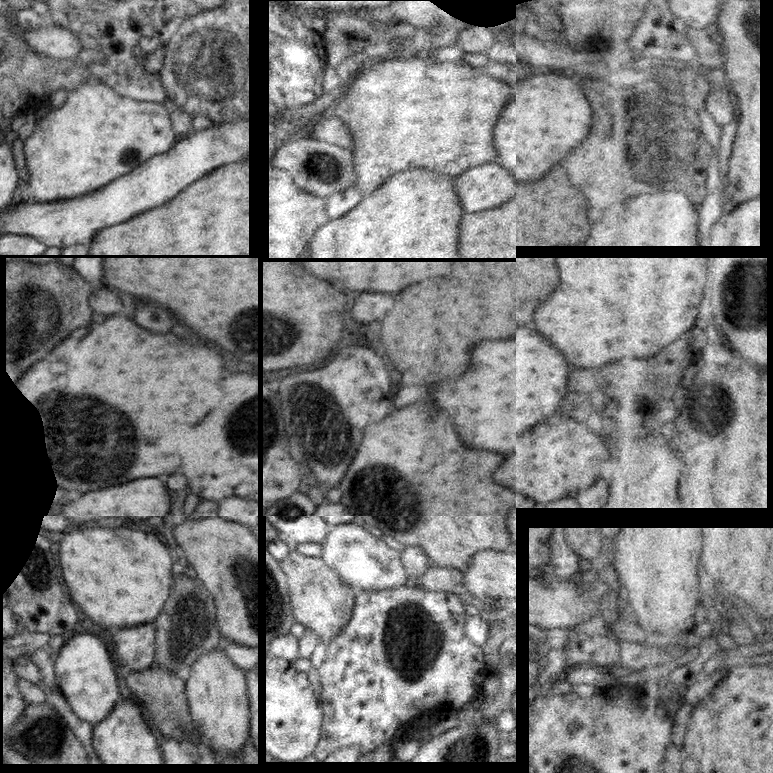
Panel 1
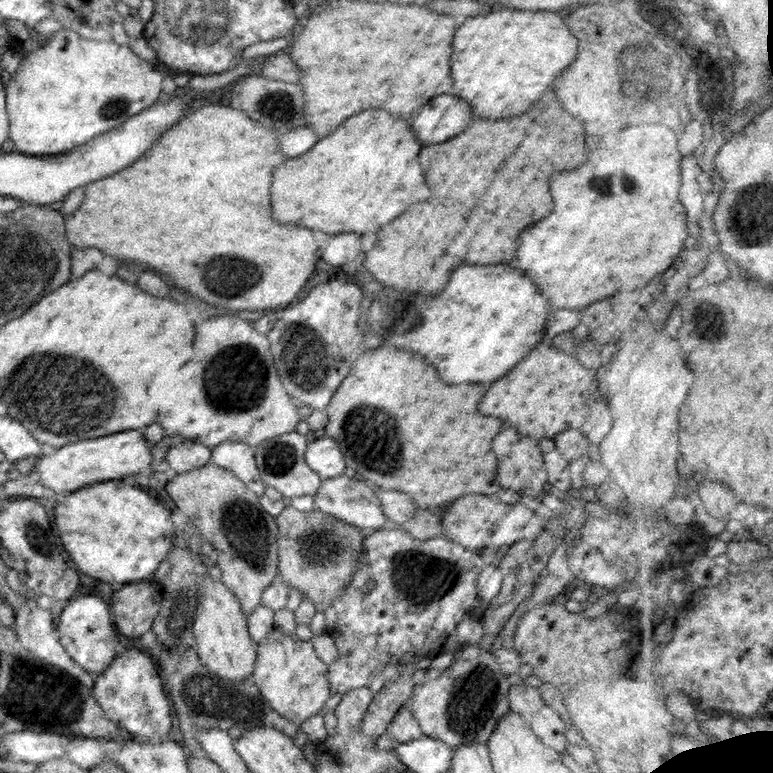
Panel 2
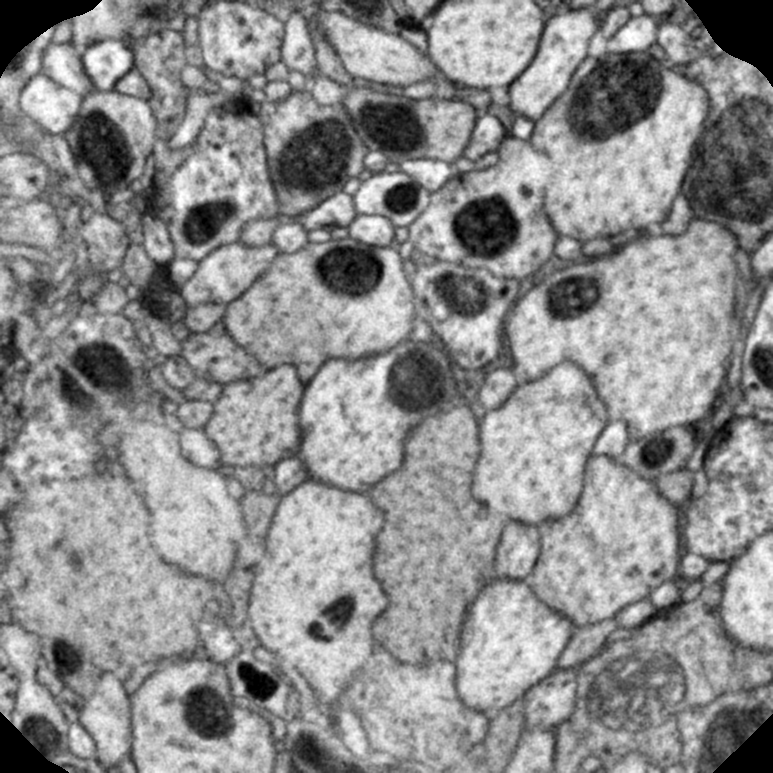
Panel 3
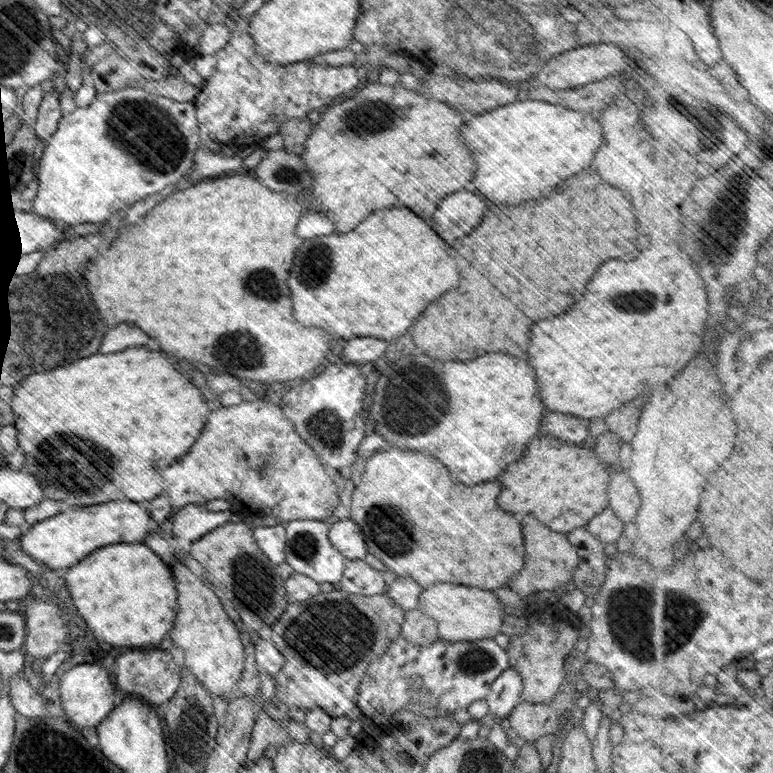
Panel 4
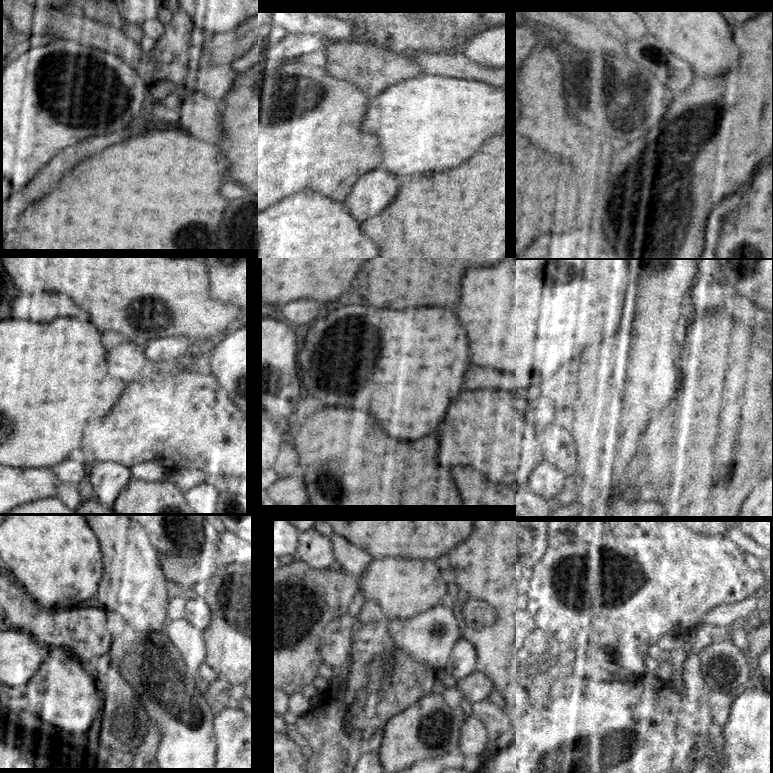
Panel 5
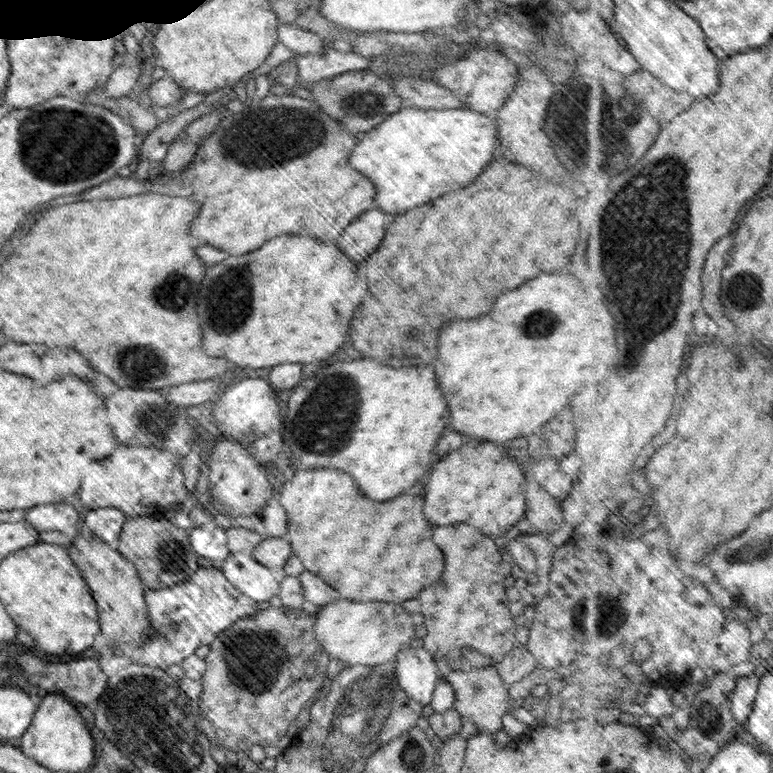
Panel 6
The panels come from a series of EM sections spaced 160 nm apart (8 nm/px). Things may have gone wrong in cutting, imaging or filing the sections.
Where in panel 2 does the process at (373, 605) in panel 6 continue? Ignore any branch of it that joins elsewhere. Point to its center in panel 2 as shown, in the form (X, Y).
(474, 522)

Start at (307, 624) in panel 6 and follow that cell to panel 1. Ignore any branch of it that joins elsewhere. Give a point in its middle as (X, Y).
(320, 604)

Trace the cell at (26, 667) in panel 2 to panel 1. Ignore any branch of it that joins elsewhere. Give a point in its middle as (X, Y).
(41, 735)

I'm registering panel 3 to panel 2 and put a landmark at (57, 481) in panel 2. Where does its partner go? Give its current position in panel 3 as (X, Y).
(555, 36)

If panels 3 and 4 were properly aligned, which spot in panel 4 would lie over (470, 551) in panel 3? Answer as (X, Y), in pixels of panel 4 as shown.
(506, 246)

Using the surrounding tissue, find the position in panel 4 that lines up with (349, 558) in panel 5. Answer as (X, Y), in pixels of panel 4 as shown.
(395, 587)

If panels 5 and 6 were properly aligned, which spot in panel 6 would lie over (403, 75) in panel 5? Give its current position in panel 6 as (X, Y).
(410, 112)

